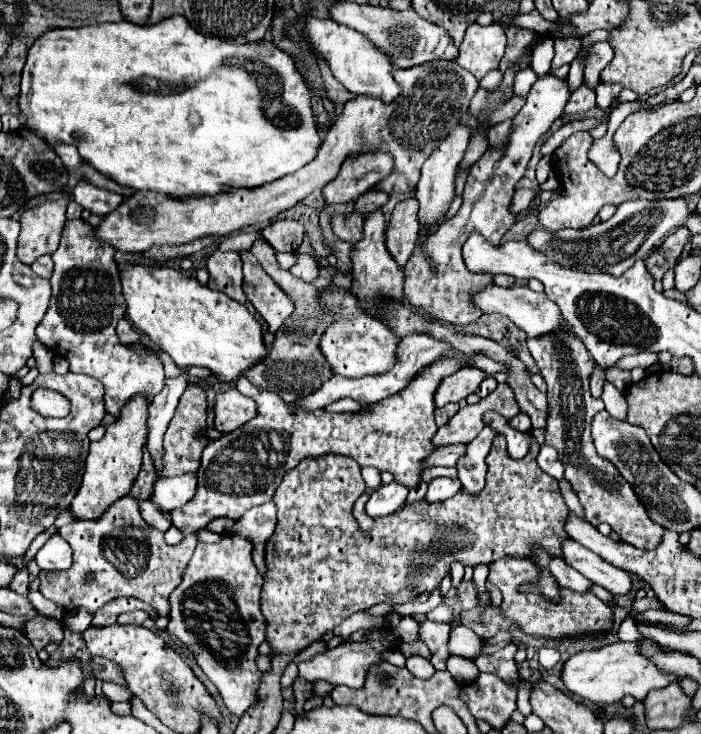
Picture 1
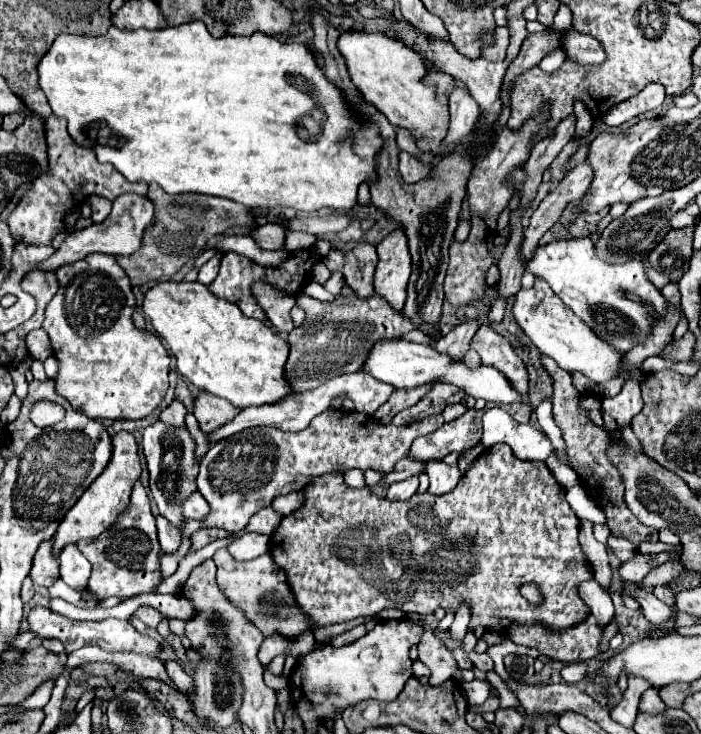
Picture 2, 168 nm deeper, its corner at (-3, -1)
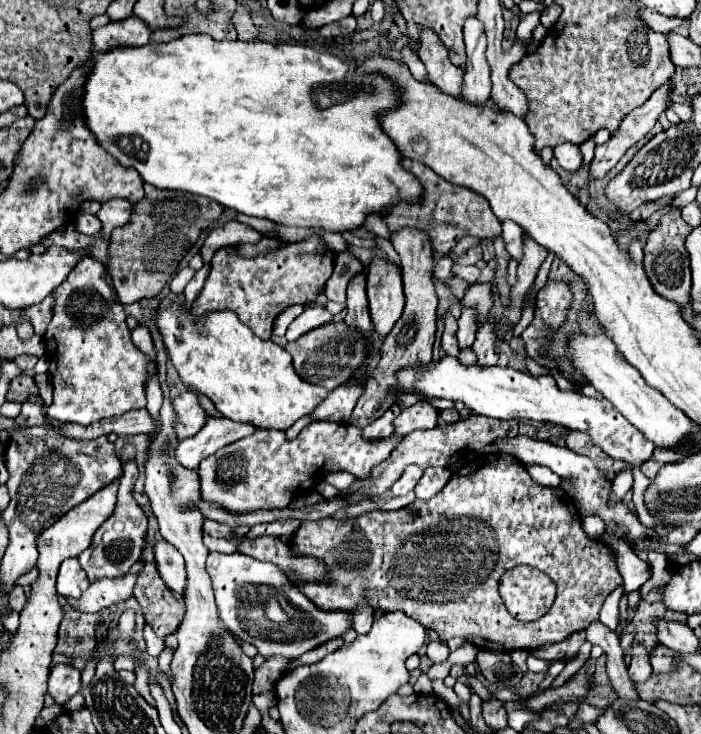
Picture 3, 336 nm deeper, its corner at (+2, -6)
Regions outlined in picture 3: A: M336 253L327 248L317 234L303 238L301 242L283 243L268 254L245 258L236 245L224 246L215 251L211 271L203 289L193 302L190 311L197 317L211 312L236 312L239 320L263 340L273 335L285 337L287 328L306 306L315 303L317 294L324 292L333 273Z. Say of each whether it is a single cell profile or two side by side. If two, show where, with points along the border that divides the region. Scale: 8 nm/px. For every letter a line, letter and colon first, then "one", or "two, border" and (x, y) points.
A: two, border (305, 307), (300, 304), (289, 305), (274, 320), (271, 330), (274, 334)

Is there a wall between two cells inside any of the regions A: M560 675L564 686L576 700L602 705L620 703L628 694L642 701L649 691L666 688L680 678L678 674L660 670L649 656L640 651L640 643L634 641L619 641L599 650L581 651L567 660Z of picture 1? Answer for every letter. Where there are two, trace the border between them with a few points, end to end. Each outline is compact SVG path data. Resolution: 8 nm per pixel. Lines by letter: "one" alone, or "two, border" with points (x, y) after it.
A: one

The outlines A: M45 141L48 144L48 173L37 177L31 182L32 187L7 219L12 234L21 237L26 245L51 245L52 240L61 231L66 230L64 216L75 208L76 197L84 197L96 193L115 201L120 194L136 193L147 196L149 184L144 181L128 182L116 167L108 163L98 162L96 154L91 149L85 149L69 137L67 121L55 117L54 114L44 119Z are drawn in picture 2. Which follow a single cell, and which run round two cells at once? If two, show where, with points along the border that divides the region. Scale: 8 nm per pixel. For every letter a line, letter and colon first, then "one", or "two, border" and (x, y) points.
A: one

